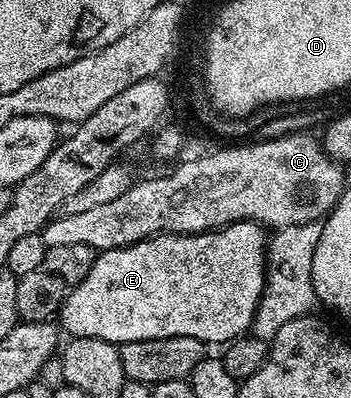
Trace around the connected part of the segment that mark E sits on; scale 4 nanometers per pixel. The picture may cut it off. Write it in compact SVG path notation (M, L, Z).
M253 220L234 222L214 232L196 232L192 236L166 232L125 248L103 249L94 266L90 266L90 274L65 295L58 324L69 332L69 337L102 338L117 346L175 336L198 338L206 346L224 346L251 329L264 292L265 271L266 232Z

